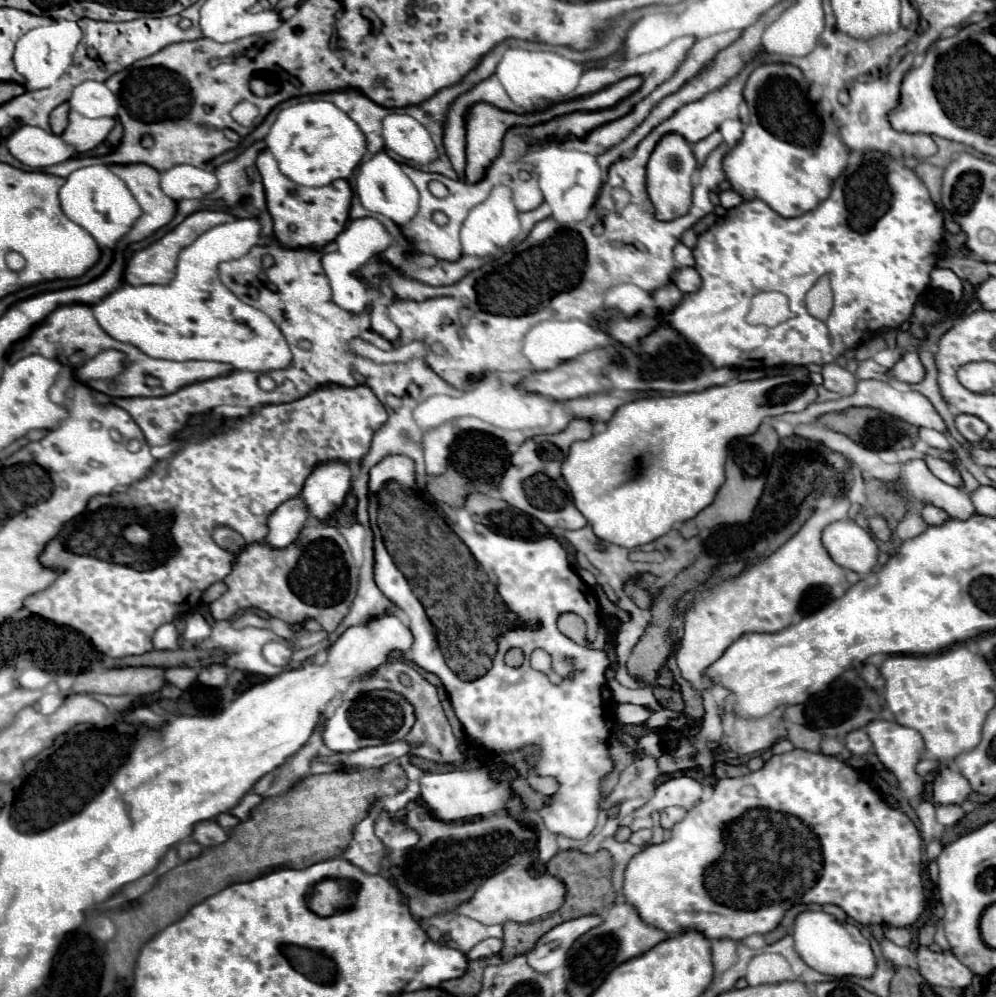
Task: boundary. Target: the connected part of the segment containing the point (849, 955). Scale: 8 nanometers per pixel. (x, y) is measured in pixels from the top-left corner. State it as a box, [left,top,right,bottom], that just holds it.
[794,911,876,977]

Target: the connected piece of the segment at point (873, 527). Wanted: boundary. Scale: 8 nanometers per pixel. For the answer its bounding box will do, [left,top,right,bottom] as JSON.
[868,515,892,543]

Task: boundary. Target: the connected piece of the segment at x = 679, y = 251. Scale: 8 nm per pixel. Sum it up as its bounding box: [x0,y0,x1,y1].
[674,243,694,267]

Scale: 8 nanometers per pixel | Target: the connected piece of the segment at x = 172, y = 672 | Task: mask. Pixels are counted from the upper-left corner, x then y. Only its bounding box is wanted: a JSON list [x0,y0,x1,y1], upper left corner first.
[166,667,196,689]

